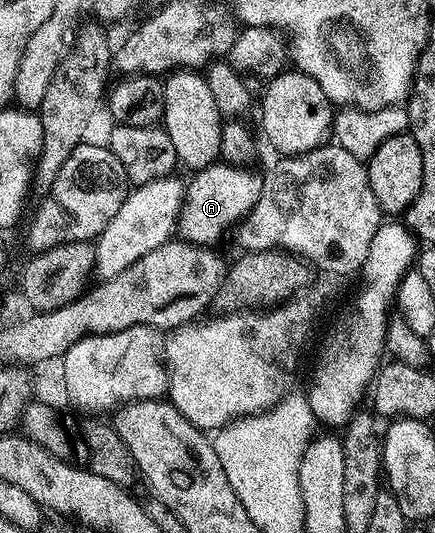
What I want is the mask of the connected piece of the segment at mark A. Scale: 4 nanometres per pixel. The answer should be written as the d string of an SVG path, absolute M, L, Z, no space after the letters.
M216 161L202 167L201 170L194 172L186 184L183 193L183 203L179 210L179 219L177 222L177 235L180 240L193 243L197 247L210 248L217 242L227 230L234 228L242 219L257 205L257 197L261 197L261 185L263 184L263 175L246 167L234 167L222 161Z

